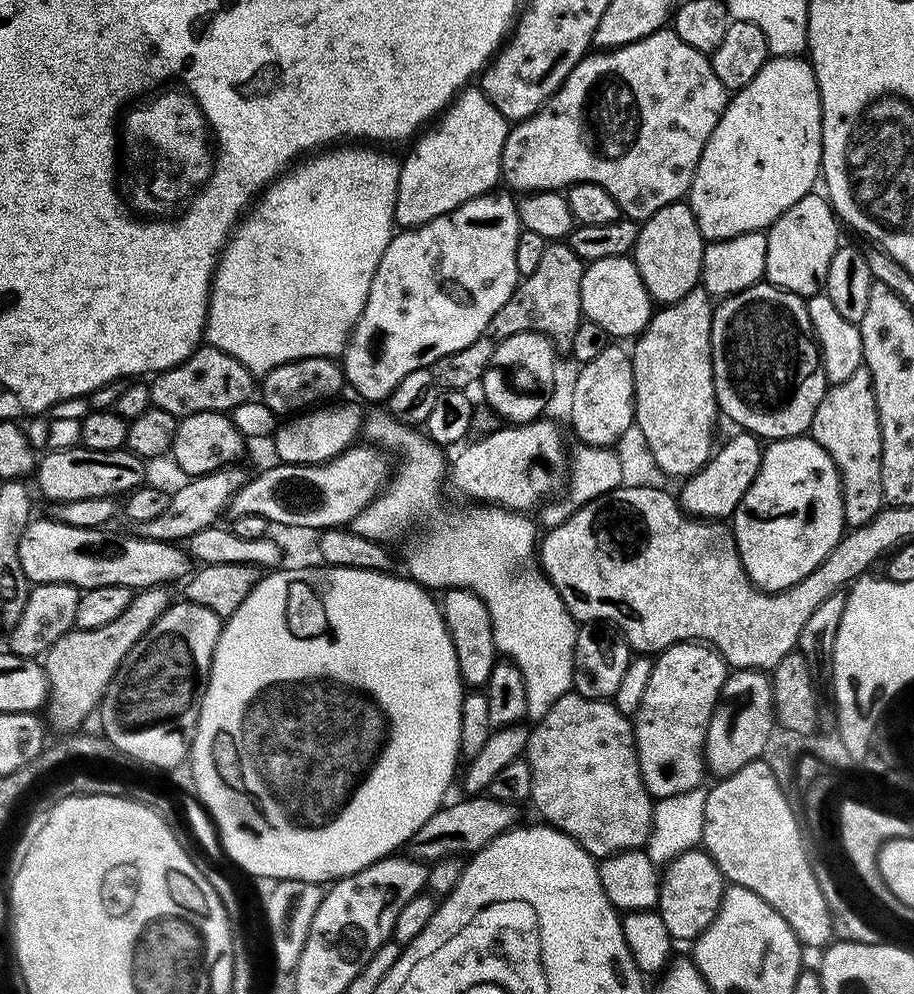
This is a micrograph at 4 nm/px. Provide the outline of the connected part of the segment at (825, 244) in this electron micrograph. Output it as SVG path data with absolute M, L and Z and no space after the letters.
M813 190L798 198L794 206L786 209L766 229L768 241L764 274L767 283L805 298L821 295L826 274L830 274L830 262L842 244L840 231L842 225L832 205L819 191Z

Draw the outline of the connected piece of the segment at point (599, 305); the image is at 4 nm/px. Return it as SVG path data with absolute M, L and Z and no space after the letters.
M626 255L591 261L582 274L580 310L584 320L592 320L602 326L602 330L606 330L609 337L639 336L648 321L653 319L654 301L642 282L642 274L638 274L635 259Z

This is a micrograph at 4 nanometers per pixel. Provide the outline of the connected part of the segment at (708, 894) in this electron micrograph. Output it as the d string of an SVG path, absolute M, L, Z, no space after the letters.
M693 850L669 861L662 872L658 911L673 941L695 941L714 922L724 897L726 881L707 851Z

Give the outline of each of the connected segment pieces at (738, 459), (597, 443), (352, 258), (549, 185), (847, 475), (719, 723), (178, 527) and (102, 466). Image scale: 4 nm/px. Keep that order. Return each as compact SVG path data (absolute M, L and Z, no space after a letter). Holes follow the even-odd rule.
M743 430L735 433L724 445L713 451L709 461L703 468L683 481L684 489L678 492L680 507L693 518L723 521L724 516L731 517L739 504L745 503L748 491L760 472L762 452L760 456L761 441L752 433Z
M609 346L598 354L598 358L590 358L590 362L579 365L580 373L572 384L572 428L580 439L581 445L589 448L613 447L631 429L636 415L636 399L634 398L634 374L632 373L632 357L616 346Z
M332 146L301 159L284 175L277 176L236 225L224 245L224 251L220 253L220 259L216 261L216 271L212 274L212 292L208 296L208 321L204 327L203 339L211 347L230 354L230 358L238 358L238 362L242 362L242 366L246 366L254 374L269 372L274 366L291 360L311 356L339 357L348 347L356 320L362 314L364 303L370 294L370 282L378 270L378 262L382 262L382 254L386 254L386 246L390 246L397 227L396 199L400 166L399 159L395 160L388 150L381 150L376 146Z
M661 30L633 44L624 44L620 48L596 50L580 60L578 66L574 66L574 70L570 70L570 74L564 79L560 89L550 97L543 108L538 109L530 118L513 123L509 127L506 146L502 150L500 175L503 183L509 184L509 186L507 185L509 189L517 188L517 193L520 194L560 192L582 182L597 184L605 188L615 198L621 213L627 219L643 222L649 220L658 210L662 210L662 206L675 204L681 198L687 197L698 166L698 158L702 154L710 134L714 134L714 126L718 126L722 114L728 109L729 99L728 89L722 86L722 82L718 82L718 74L714 74L711 59L705 53L694 50L694 46L686 46L686 42L682 42L682 38L678 38L678 34L674 30Z
M862 366L846 382L829 387L818 410L814 410L814 422L810 429L813 440L830 454L840 472L840 493L844 499L844 523L849 529L870 522L885 507L882 490L882 434L872 389L872 379L867 367Z
M733 671L724 684L723 699L716 705L708 723L708 733L704 739L704 762L709 773L723 778L742 770L751 760L761 759L765 755L764 747L768 744L768 735L773 735L774 709L772 706L772 682L763 671Z
M240 466L219 468L205 476L193 476L185 479L184 485L177 492L171 493L170 506L154 522L142 522L132 524L131 535L142 539L163 540L171 542L185 541L189 536L198 534L198 530L206 530L217 523L220 514L231 505L236 497L236 491L242 487L246 479L246 473Z
M83 446L67 448L64 451L49 451L39 457L34 469L34 481L40 487L48 502L81 500L82 498L119 497L133 492L145 483L145 461L127 450L99 452ZM49 455L49 456L44 456Z

